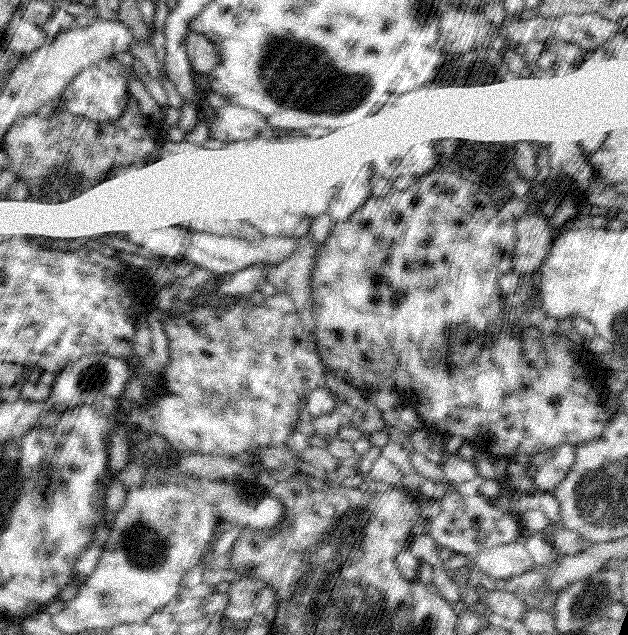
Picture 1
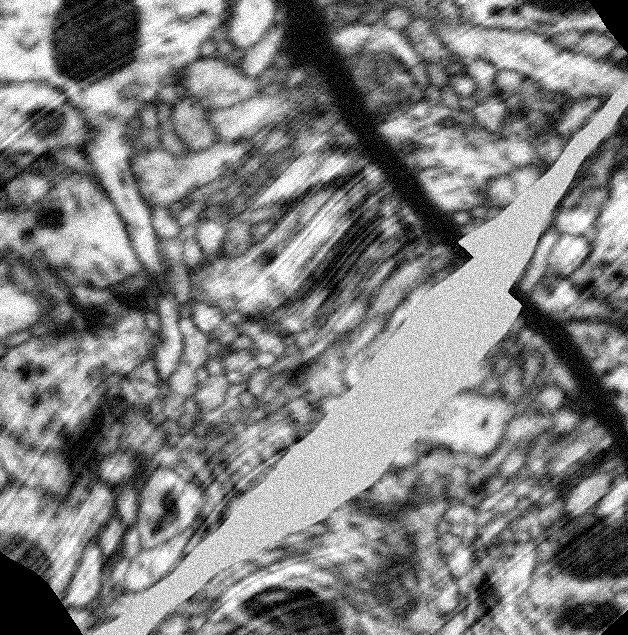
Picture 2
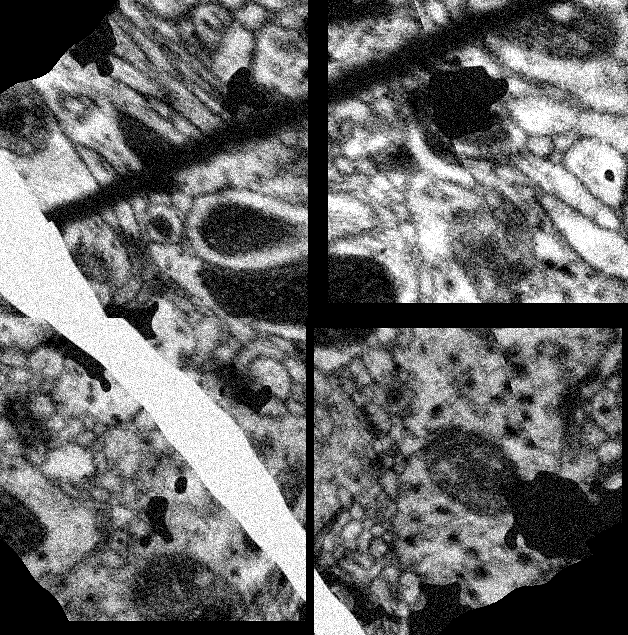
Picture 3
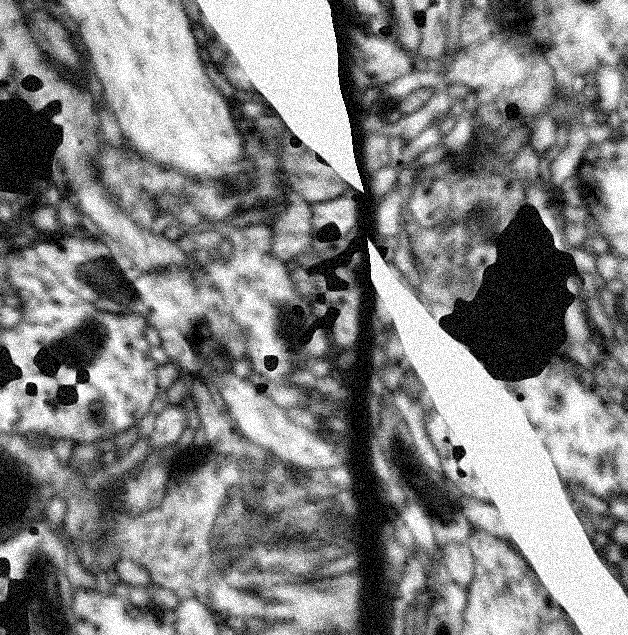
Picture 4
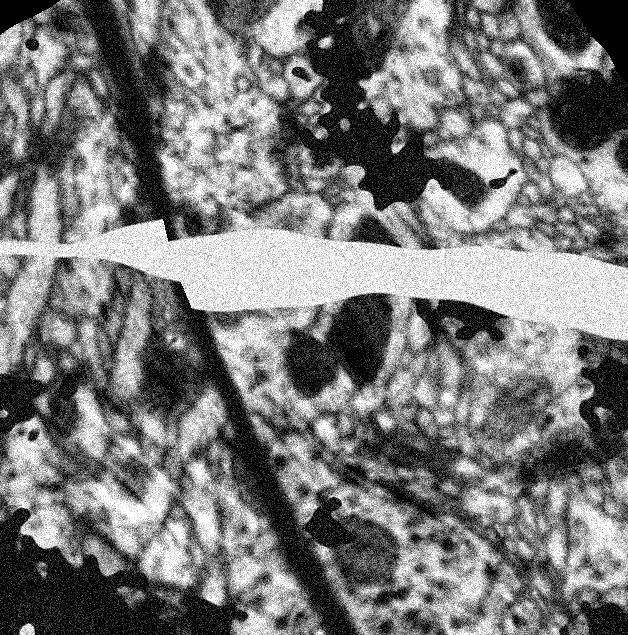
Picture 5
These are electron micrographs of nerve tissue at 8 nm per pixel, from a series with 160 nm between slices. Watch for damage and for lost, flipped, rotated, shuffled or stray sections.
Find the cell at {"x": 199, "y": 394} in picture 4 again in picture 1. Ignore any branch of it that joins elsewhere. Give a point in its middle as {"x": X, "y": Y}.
{"x": 235, "y": 124}

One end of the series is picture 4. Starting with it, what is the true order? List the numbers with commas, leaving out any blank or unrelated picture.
4, 2, 1, 5, 3

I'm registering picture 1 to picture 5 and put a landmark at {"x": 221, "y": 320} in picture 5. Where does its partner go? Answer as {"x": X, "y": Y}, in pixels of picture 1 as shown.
{"x": 197, "y": 307}

